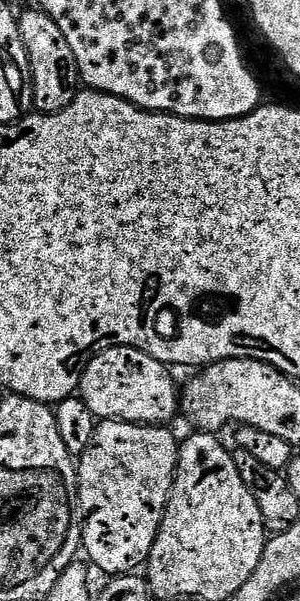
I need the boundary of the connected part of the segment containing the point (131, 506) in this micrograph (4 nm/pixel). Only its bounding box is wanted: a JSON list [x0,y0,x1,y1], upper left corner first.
[76,419,180,577]

